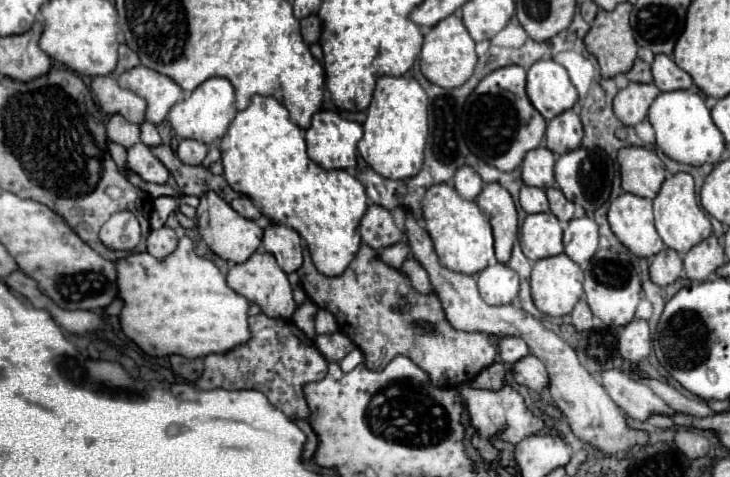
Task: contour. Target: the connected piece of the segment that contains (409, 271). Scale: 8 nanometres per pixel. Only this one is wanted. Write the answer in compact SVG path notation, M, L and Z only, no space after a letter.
M407 258L407 260L405 260L405 264L401 266L401 272L405 272L405 274L411 278L413 288L415 288L417 292L423 292L423 294L433 292L433 288L431 288L431 284L429 284L429 276L427 276L425 268L423 268L415 258Z

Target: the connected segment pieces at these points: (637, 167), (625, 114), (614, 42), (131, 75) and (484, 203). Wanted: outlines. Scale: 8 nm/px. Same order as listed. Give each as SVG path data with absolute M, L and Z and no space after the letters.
M627 146L619 150L617 160L621 166L623 190L643 198L655 198L665 180L665 166L661 158L649 148Z
M629 82L627 88L619 90L613 100L613 112L625 126L635 126L645 120L651 102L657 98L659 88L655 84Z
M629 2L619 4L611 12L599 10L591 30L585 36L585 46L597 58L603 78L613 78L619 72L629 72L631 66L633 66L633 60L637 58L637 42L633 38L631 26L629 26L629 12L631 12L631 4Z
M141 64L123 72L117 78L117 84L121 84L121 88L135 92L147 102L145 118L153 124L161 124L171 106L185 98L185 92L173 80Z
M491 182L485 184L483 192L477 196L477 206L483 210L483 214L489 218L493 226L493 238L495 238L495 256L499 262L507 262L511 256L513 242L517 238L517 210L515 202L501 188L501 184Z

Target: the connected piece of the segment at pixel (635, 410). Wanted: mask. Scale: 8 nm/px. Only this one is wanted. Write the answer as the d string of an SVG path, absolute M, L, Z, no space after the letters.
M607 370L607 372L601 374L601 378L603 378L603 386L607 388L613 402L629 418L647 420L649 416L655 416L657 412L661 412L665 416L675 416L677 414L647 384L631 380L625 374L621 374L619 370Z

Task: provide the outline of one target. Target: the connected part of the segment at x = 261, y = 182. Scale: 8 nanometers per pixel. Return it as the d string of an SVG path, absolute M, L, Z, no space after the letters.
M253 96L247 110L239 112L229 124L227 134L221 138L221 160L225 168L225 180L235 192L241 192L253 200L253 204L273 224L283 224L299 232L307 242L307 248L317 270L325 276L339 276L353 260L361 246L359 220L367 210L367 196L361 182L349 174L349 170L323 170L309 160L305 150L303 130L289 120L289 112L271 96Z

